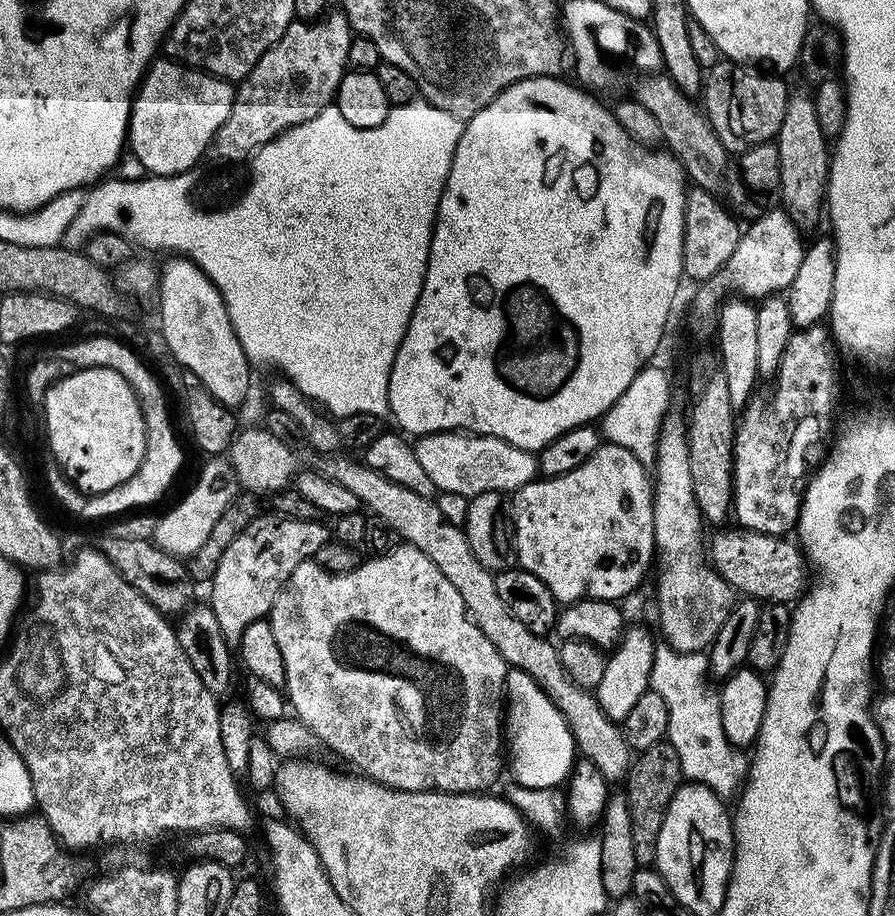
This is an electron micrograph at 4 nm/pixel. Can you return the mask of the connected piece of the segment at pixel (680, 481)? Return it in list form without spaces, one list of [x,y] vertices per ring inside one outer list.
[[[676,410],[669,411],[660,427],[654,465],[652,505],[654,506],[656,567],[658,566],[658,580],[655,579],[654,585],[659,606],[659,631],[663,632],[665,636],[663,639],[668,647],[680,653],[705,651],[711,647],[718,630],[729,617],[730,610],[735,607],[736,592],[704,557],[704,538],[702,542],[704,519],[694,498],[693,479],[690,478],[687,419]]]

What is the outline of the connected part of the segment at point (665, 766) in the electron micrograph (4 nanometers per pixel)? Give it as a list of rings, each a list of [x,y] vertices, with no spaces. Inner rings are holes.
[[[661,742],[650,746],[645,752],[639,753],[633,759],[632,767],[626,777],[626,795],[630,806],[630,826],[634,834],[634,858],[637,865],[655,865],[658,850],[658,834],[662,830],[662,822],[666,818],[666,810],[670,806],[670,798],[680,788],[682,773],[678,754],[674,746]]]

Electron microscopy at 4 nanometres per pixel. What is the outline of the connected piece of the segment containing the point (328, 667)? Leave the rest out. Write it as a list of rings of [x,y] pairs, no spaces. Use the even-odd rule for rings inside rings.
[[[401,542],[397,547],[400,552],[388,552],[384,555],[373,555],[368,558],[365,564],[360,564],[357,568],[348,570],[348,580],[336,580],[336,612],[344,612],[344,616],[336,616],[336,624],[340,620],[348,620],[348,608],[352,608],[352,616],[360,616],[360,620],[372,620],[372,628],[376,632],[368,632],[372,640],[364,640],[360,636],[360,644],[320,644],[316,640],[316,648],[308,648],[304,652],[304,644],[308,644],[308,636],[304,632],[280,632],[280,643],[278,650],[282,650],[282,662],[286,670],[283,691],[286,693],[287,703],[294,711],[295,719],[304,724],[315,734],[319,743],[330,751],[337,752],[344,760],[349,760],[353,764],[353,769],[359,770],[370,780],[375,780],[377,784],[384,784],[388,788],[396,788],[399,792],[474,792],[483,793],[496,780],[496,775],[500,772],[500,756],[502,760],[502,713],[506,708],[506,685],[508,664],[494,650],[494,642],[478,630],[478,626],[468,616],[468,611],[464,608],[462,597],[458,595],[458,590],[450,586],[446,574],[422,554],[422,550],[412,552],[415,546],[407,542]]]

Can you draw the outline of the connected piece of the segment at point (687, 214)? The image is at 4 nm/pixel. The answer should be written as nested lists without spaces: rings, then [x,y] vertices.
[[[692,186],[687,189],[684,198],[682,262],[684,276],[696,280],[695,282],[703,282],[718,275],[726,266],[730,254],[734,254],[734,246],[738,246],[740,241],[741,221],[723,203],[716,204],[714,197],[716,196],[711,191]]]

